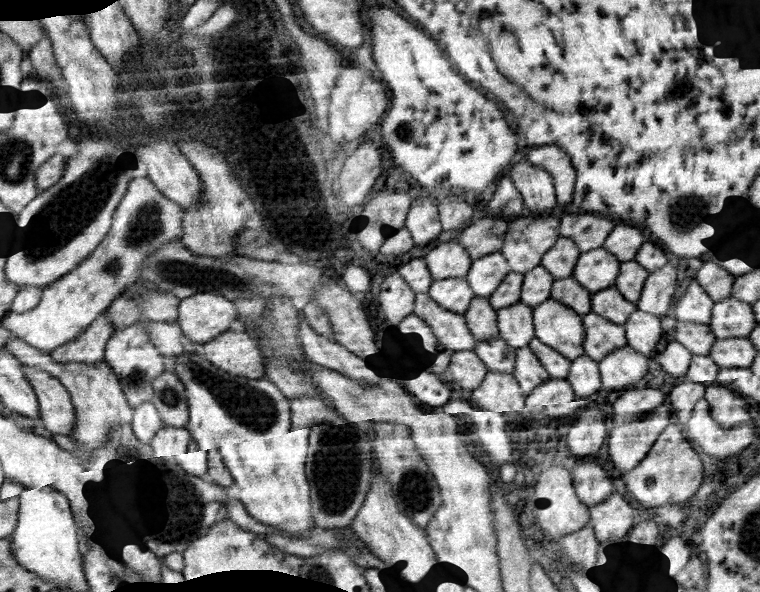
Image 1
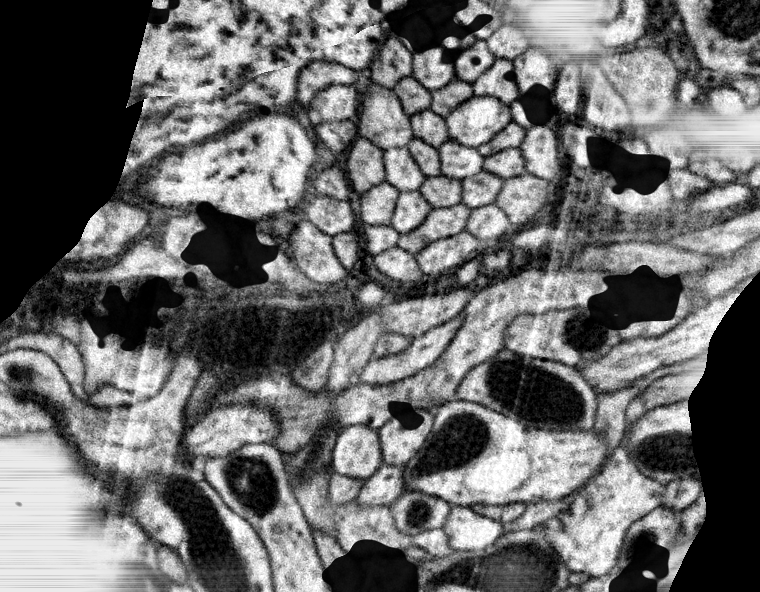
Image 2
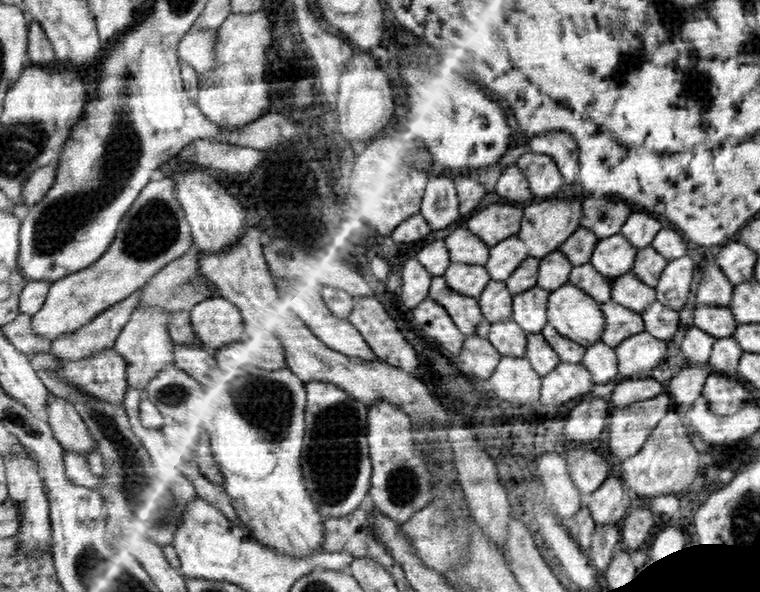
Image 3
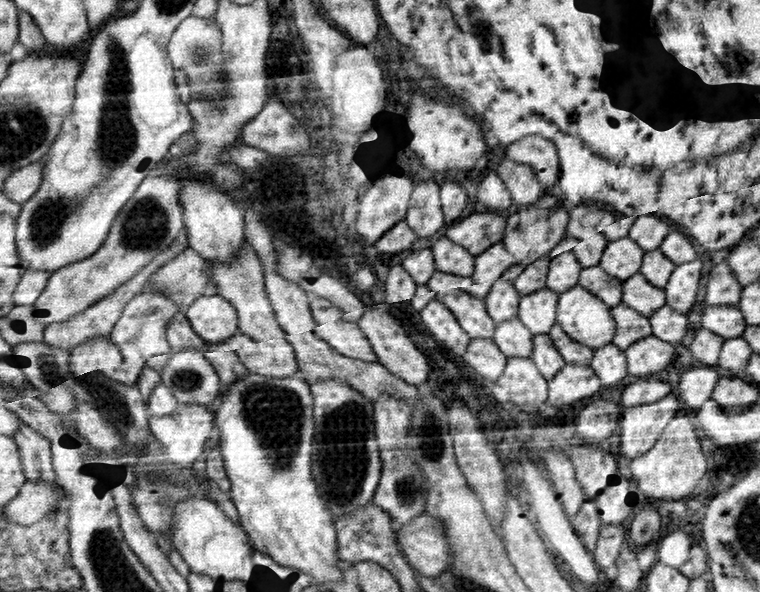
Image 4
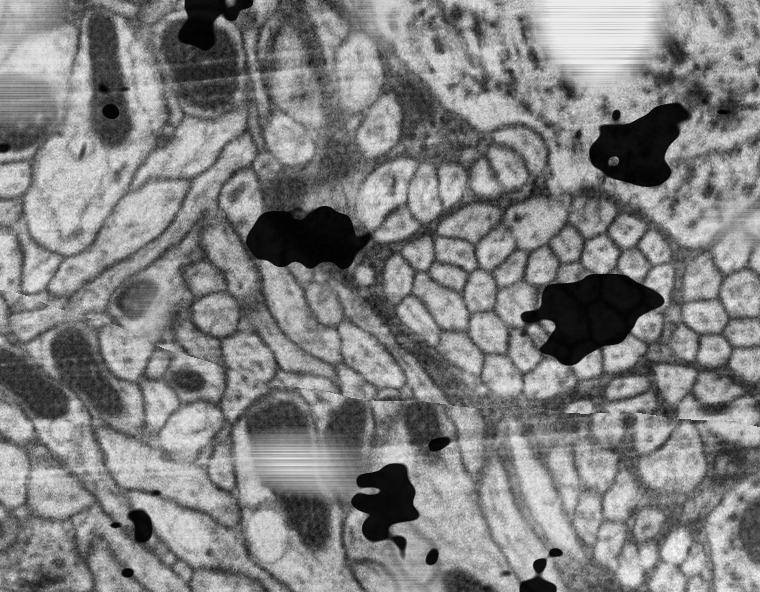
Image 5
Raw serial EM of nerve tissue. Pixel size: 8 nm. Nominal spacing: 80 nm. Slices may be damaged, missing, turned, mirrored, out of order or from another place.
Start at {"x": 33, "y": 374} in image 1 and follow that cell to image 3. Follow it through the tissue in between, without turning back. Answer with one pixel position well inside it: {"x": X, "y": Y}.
{"x": 70, "y": 430}

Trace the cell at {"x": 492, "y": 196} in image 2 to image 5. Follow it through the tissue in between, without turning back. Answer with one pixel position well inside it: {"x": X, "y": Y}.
{"x": 486, "y": 329}

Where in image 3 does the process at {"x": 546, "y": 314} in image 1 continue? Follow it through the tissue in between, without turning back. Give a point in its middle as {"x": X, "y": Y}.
{"x": 574, "y": 313}

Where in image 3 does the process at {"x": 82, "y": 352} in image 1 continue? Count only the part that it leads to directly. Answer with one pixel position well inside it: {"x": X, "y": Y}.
{"x": 102, "y": 334}

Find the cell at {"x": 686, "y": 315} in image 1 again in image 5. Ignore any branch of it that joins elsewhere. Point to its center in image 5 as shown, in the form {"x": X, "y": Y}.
{"x": 702, "y": 280}

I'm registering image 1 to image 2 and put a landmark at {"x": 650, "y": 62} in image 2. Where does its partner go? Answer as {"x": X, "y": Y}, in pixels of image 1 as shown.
{"x": 689, "y": 469}

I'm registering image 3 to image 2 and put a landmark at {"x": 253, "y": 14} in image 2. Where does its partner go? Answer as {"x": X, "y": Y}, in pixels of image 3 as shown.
{"x": 621, "y": 88}

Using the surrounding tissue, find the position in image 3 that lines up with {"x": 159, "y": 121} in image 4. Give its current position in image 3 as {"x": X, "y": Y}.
{"x": 166, "y": 126}

